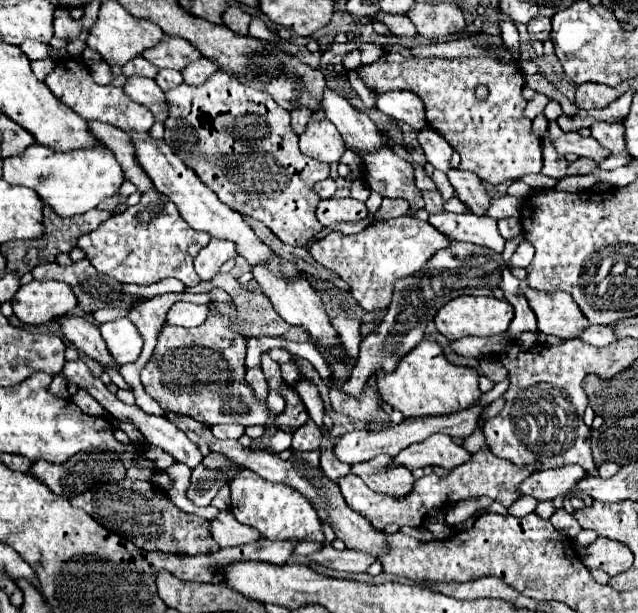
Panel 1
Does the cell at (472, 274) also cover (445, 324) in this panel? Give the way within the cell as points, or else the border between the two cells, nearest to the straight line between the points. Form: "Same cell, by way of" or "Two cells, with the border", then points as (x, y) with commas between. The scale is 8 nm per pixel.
Two cells, with the border (433, 321), (438, 311), (448, 301), (456, 299), (456, 297), (461, 297), (462, 295), (490, 296)

